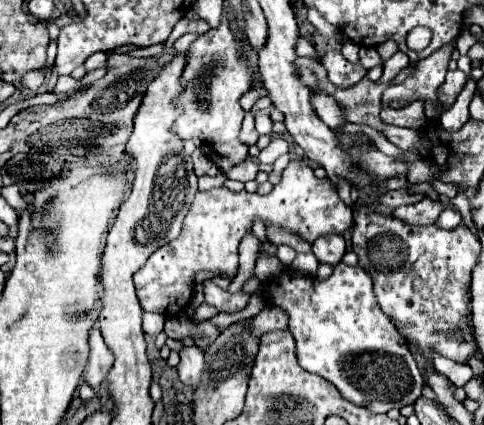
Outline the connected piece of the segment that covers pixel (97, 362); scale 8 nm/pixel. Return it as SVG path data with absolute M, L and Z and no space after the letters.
M97 328L91 332L89 346L91 346L91 356L89 356L89 364L87 364L87 372L85 372L85 382L93 390L99 390L99 384L105 380L105 376L113 368L115 356L111 354L111 350L101 340L101 332Z

